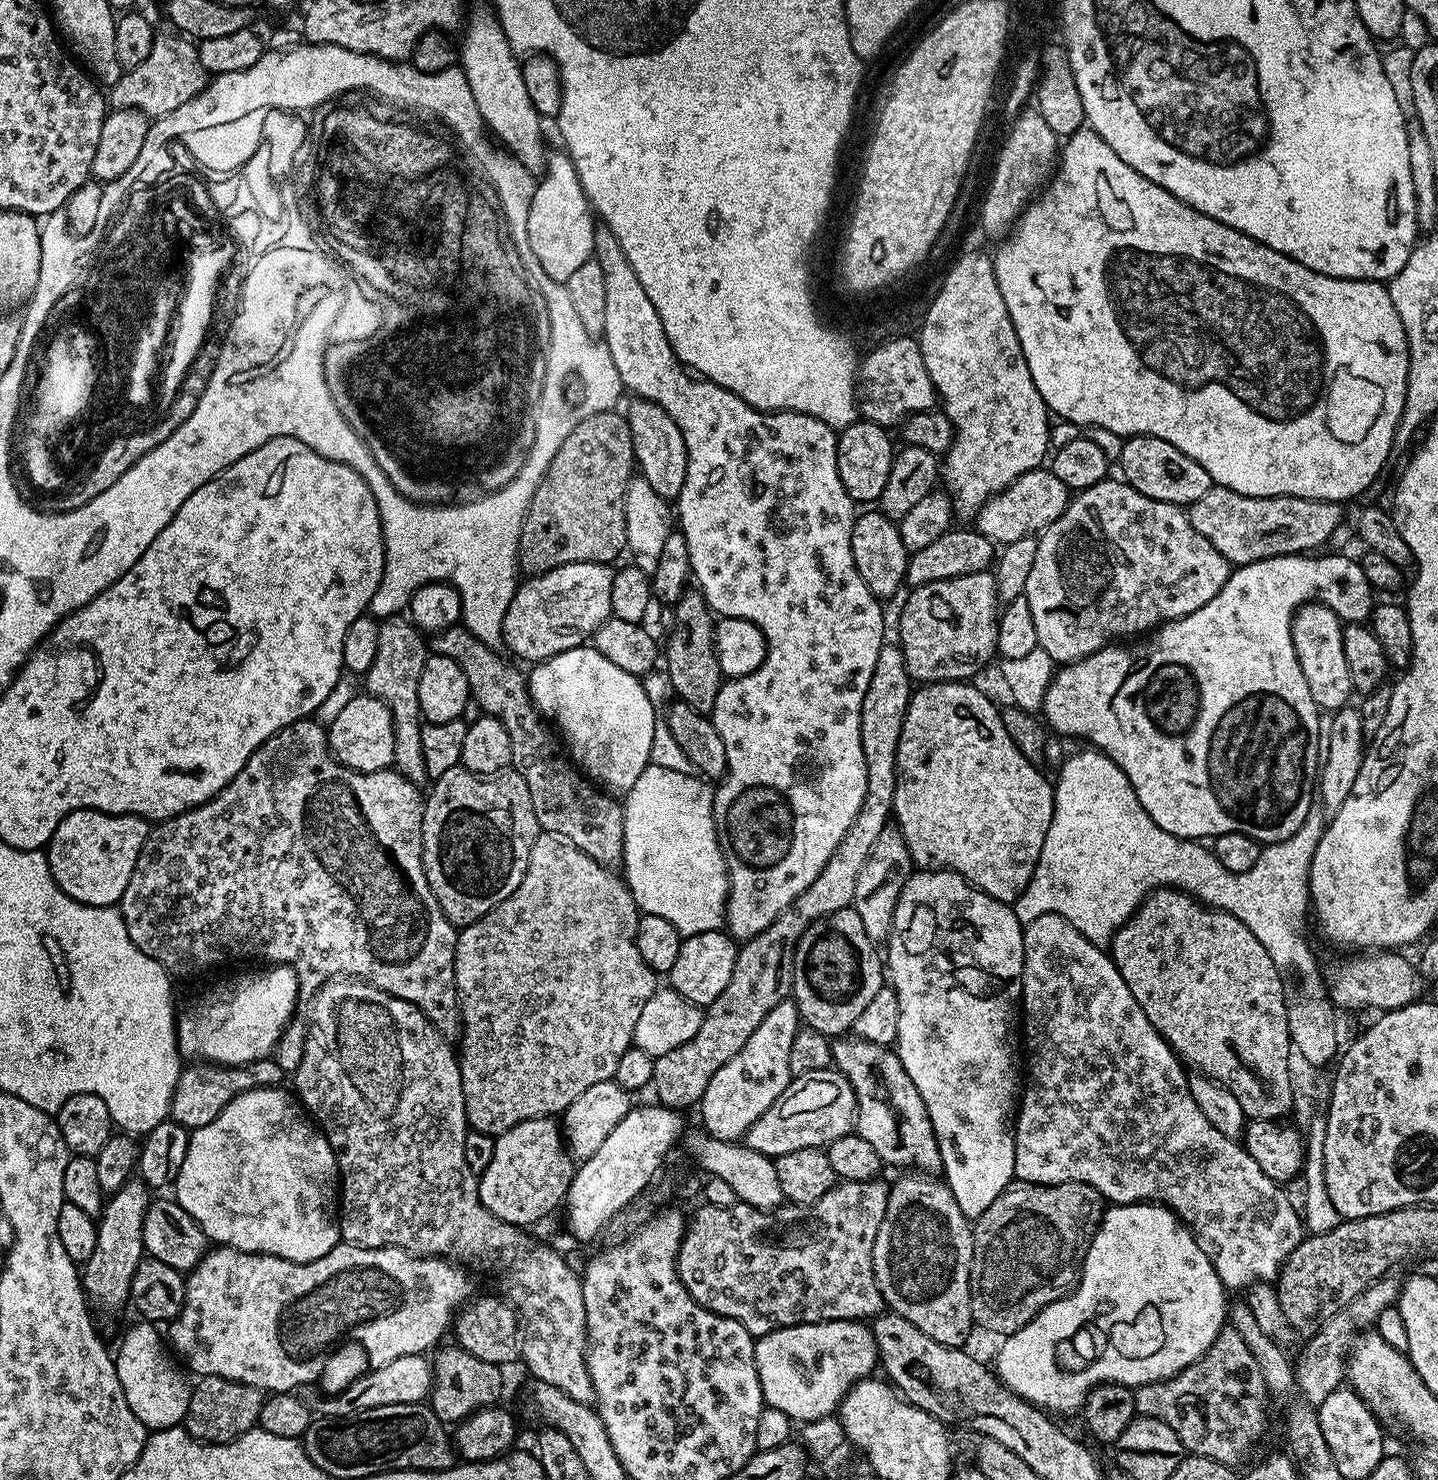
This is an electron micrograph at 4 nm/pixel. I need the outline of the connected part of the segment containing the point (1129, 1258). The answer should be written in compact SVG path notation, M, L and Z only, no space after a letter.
M1141 1202L1139 1204L1117 1204L1105 1211L1100 1227L1092 1235L1088 1244L1088 1253L1084 1256L1084 1263L1080 1269L1080 1278L1076 1287L1067 1296L1048 1304L1038 1313L1030 1323L1022 1326L1011 1336L1005 1336L999 1341L1000 1353L996 1356L994 1371L1008 1389L1016 1392L1031 1404L1045 1410L1057 1408L1060 1412L1072 1412L1083 1409L1086 1398L1092 1388L1100 1384L1126 1384L1139 1386L1153 1384L1155 1380L1169 1380L1178 1375L1186 1366L1190 1366L1214 1342L1214 1338L1226 1324L1226 1313L1229 1311L1229 1301L1224 1301L1226 1289L1218 1278L1210 1258L1198 1246L1196 1237L1192 1235L1191 1228L1180 1219L1176 1213L1171 1212L1163 1204L1155 1202Z

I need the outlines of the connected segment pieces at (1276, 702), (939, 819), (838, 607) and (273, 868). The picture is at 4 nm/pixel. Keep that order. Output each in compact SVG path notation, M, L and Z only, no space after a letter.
M1297 554L1266 557L1264 560L1253 562L1253 564L1241 564L1235 570L1229 571L1226 586L1222 586L1222 590L1218 594L1214 594L1214 598L1210 598L1210 602L1206 602L1206 606L1194 610L1194 614L1186 614L1180 620L1169 620L1167 624L1155 629L1151 634L1145 635L1139 642L1125 643L1128 644L1125 648L1116 648L1120 646L1100 648L1094 654L1086 657L1085 660L1075 660L1072 664L1063 665L1063 667L1053 675L1051 682L1049 682L1048 689L1045 692L1042 716L1044 714L1045 717L1043 716L1043 719L1046 721L1047 727L1051 729L1052 732L1053 730L1061 732L1064 736L1082 736L1092 743L1089 745L1092 745L1095 749L1103 752L1105 756L1111 758L1128 776L1128 780L1132 783L1132 788L1136 792L1136 796L1140 799L1140 805L1148 811L1150 818L1154 818L1154 822L1158 826L1162 826L1162 830L1168 832L1169 837L1200 842L1205 839L1203 836L1215 838L1227 832L1245 832L1247 836L1253 836L1255 840L1261 841L1264 844L1276 844L1280 840L1290 838L1290 834L1294 834L1298 830L1298 826L1302 826L1302 822L1306 822L1306 814L1313 806L1314 797L1318 792L1318 769L1322 763L1322 720L1320 724L1322 712L1321 709L1316 707L1314 698L1310 694L1310 686L1302 674L1302 666L1296 657L1294 642L1292 641L1292 618L1296 615L1296 609L1309 602L1323 602L1327 608L1335 610L1336 615L1344 622L1367 621L1369 617L1371 617L1374 607L1374 599L1372 600L1372 596L1374 597L1374 589L1371 582L1366 578L1359 559L1353 558L1353 560L1351 560L1348 556L1324 556L1321 560L1315 560L1314 556L1315 555L1312 554Z
M946 680L943 682L928 682L923 686L917 687L912 693L910 702L908 703L908 709L904 715L904 721L902 722L902 734L898 738L898 754L896 755L896 789L894 790L894 802L892 803L891 815L894 817L894 824L899 828L901 834L905 838L905 844L909 848L909 853L912 855L912 863L917 869L928 870L951 870L957 872L960 876L964 877L973 888L981 888L982 891L988 896L992 896L996 900L1002 900L1005 902L1015 902L1019 896L1024 893L1026 886L1030 882L1030 878L1034 874L1036 869L1036 863L1038 858L1042 854L1042 842L1046 842L1046 830L1050 830L1050 822L1052 821L1052 815L1054 814L1054 806L1056 805L1056 794L1054 791L1054 784L1051 779L1047 780L1046 777L1040 773L1041 769L1035 764L1031 764L1019 750L1018 746L1011 740L1010 736L1006 732L1006 728L1002 724L1002 718L1000 717L1000 708L997 705L992 705L992 700L983 692L980 688L975 688L975 683L961 682L959 680Z
M606 226L597 227L592 254L598 266L602 266L602 274L606 274L606 314L602 317L602 343L618 370L623 387L629 393L632 391L633 397L649 400L660 406L674 420L674 426L678 426L678 430L682 432L682 442L686 442L686 482L682 482L680 499L675 501L674 508L678 513L678 531L686 538L691 575L695 583L696 580L700 583L697 584L698 590L717 617L748 620L758 626L758 630L762 630L764 643L768 646L764 660L753 672L729 679L726 686L721 687L718 698L714 698L714 710L710 714L714 730L718 730L726 745L728 763L727 773L719 781L712 797L714 826L728 867L728 903L724 909L726 931L737 942L753 940L796 901L798 894L802 894L806 886L810 886L810 882L818 878L818 874L822 874L822 866L830 862L830 854L834 854L838 842L842 842L842 838L850 830L864 801L866 758L862 758L862 698L866 698L866 686L870 686L870 674L874 674L878 650L882 650L886 642L884 612L880 609L881 601L868 589L866 582L862 582L854 566L852 531L858 512L857 509L852 509L855 508L854 502L850 494L846 494L842 478L838 478L837 433L826 422L801 412L763 412L761 408L751 408L745 400L718 386L713 380L697 378L677 360L666 338L662 318L658 318L658 310L654 310L654 302L646 298L646 290L642 290L642 282L638 282L638 274L634 274L634 268L630 266L626 254L622 254L618 238L614 238L614 234Z
M305 718L303 720L295 720L290 726L286 726L280 732L275 732L273 736L266 741L261 748L254 750L254 754L250 754L250 758L246 762L246 766L242 766L242 770L238 770L238 774L225 788L219 792L213 800L208 800L205 804L198 808L192 808L189 812L184 812L180 816L171 816L168 820L159 821L149 831L146 842L142 846L142 850L138 854L138 862L134 866L134 874L130 874L130 882L126 886L126 890L122 894L118 905L118 911L124 917L126 922L126 930L130 934L130 938L134 942L134 946L138 946L138 950L142 950L150 958L154 958L161 964L166 971L173 977L176 976L200 976L203 972L208 972L211 968L216 968L219 964L228 964L231 960L260 960L256 962L267 962L272 966L287 966L296 972L296 980L300 983L300 992L305 997L311 998L316 995L318 989L333 978L355 978L357 980L367 980L369 984L373 984L378 990L382 990L391 996L402 998L406 1002L410 1002L414 1006L418 1006L418 1010L422 1010L422 1014L426 1014L429 1022L439 1030L440 1035L445 1040L452 1042L461 1035L462 1025L460 1022L460 1002L456 998L456 979L454 978L454 954L456 953L456 937L457 929L446 918L446 914L438 906L438 902L434 898L432 888L428 884L428 879L424 873L424 847L422 846L422 822L424 821L424 800L422 792L420 792L415 783L407 780L395 770L385 770L374 773L362 773L350 770L346 766L342 766L332 757L328 750L328 734L325 725L316 723L315 719Z

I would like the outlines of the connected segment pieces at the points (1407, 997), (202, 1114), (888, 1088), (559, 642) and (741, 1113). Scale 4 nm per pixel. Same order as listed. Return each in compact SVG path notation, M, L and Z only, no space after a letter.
M1372 950L1367 954L1352 954L1352 957L1350 957L1349 960L1342 961L1341 964L1337 966L1336 973L1333 974L1332 978L1330 976L1331 998L1332 1003L1335 1004L1335 1007L1340 1010L1342 1010L1342 1008L1380 1008L1376 1010L1391 1010L1419 1001L1421 999L1420 984L1422 985L1422 977L1418 971L1417 965L1413 963L1413 961L1411 964L1406 957L1400 955L1404 954L1397 954L1392 950Z
M265 1058L255 1060L253 1064L243 1066L217 1066L207 1062L192 1062L180 1073L172 1094L172 1110L170 1118L183 1128L195 1130L214 1122L218 1114L235 1096L242 1092L249 1092L252 1088L266 1088L281 1083L285 1079L282 1066L278 1066L275 1059Z
M836 1038L832 1040L832 1063L837 1072L844 1073L856 1095L855 1135L866 1138L870 1146L880 1155L881 1161L888 1164L912 1164L913 1169L928 1174L941 1171L940 1151L936 1135L930 1122L930 1114L922 1102L922 1094L910 1082L910 1074L902 1066L899 1055L887 1044L875 1044L855 1038Z
M574 562L566 566L558 566L549 572L533 575L525 584L523 581L512 596L505 620L502 622L503 647L508 647L514 655L521 656L524 660L539 662L554 658L554 654L562 654L566 650L587 645L596 635L598 626L605 624L612 616L610 606L612 573L613 569L607 564Z
M791 999L782 1001L762 1018L758 1030L750 1034L746 1046L726 1062L710 1078L706 1094L701 1098L698 1111L704 1119L702 1128L709 1136L726 1141L739 1141L744 1138L754 1122L765 1114L768 1107L786 1090L793 1080L790 1070L790 1045L794 1043L794 1034L802 1027L800 1011Z

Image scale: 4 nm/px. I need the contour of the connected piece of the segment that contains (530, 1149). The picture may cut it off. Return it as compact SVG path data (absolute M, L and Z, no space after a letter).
M555 1119L524 1120L495 1137L495 1141L494 1158L478 1176L480 1204L490 1214L502 1218L502 1222L529 1226L565 1203L574 1175L574 1160Z

